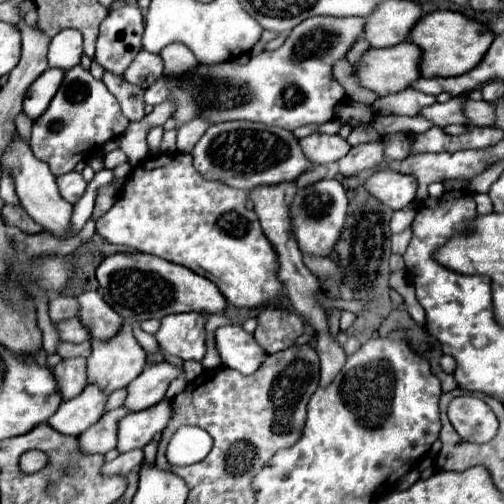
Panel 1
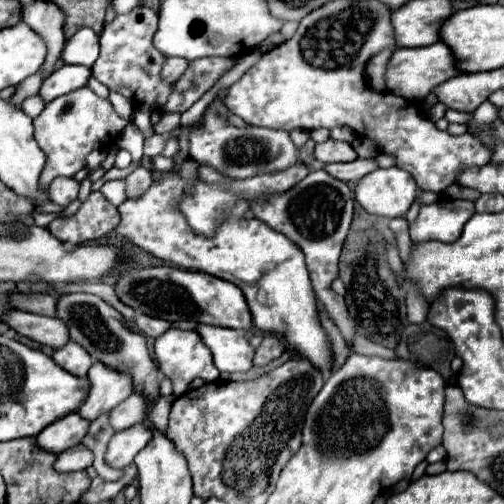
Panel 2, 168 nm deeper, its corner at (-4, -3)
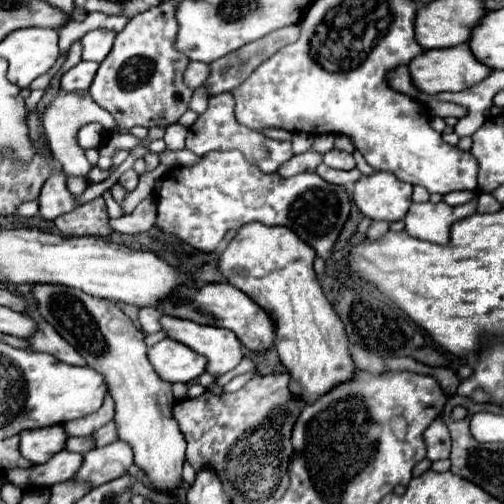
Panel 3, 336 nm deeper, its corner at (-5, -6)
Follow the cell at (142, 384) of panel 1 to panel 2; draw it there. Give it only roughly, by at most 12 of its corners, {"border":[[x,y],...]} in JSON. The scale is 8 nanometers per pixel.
{"border":[[135,392],[109,412],[119,432],[139,424],[147,400]]}

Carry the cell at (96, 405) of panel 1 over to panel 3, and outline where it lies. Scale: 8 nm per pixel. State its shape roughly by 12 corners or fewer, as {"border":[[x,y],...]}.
{"border":[[52,425],[20,433],[20,453],[40,465],[64,449],[66,431]]}

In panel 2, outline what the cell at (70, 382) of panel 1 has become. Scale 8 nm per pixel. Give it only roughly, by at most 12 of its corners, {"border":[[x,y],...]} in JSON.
{"border":[[77,342],[53,350],[53,360],[87,376],[93,360]]}

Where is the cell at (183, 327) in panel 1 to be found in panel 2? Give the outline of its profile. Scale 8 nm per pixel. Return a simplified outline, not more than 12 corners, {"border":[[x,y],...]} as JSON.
{"border":[[169,328],[155,340],[159,370],[175,396],[219,372],[195,330]]}

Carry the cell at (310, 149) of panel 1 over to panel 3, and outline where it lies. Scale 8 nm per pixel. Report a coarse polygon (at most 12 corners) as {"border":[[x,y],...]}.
{"border":[[340,149],[324,153],[324,163],[334,169],[354,169],[354,157]]}

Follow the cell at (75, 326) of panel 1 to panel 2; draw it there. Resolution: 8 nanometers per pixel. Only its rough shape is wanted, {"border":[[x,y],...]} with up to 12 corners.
{"border":[[7,310],[9,328],[57,348],[69,330],[57,318]]}

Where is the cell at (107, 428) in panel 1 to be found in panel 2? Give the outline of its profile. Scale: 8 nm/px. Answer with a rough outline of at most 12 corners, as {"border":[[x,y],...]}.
{"border":[[79,444],[61,452],[57,472],[77,472],[93,464],[93,454]]}

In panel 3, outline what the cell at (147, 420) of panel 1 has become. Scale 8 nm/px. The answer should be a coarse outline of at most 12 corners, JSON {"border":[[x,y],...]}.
{"border":[[118,439],[84,455],[76,479],[102,485],[134,465]]}

